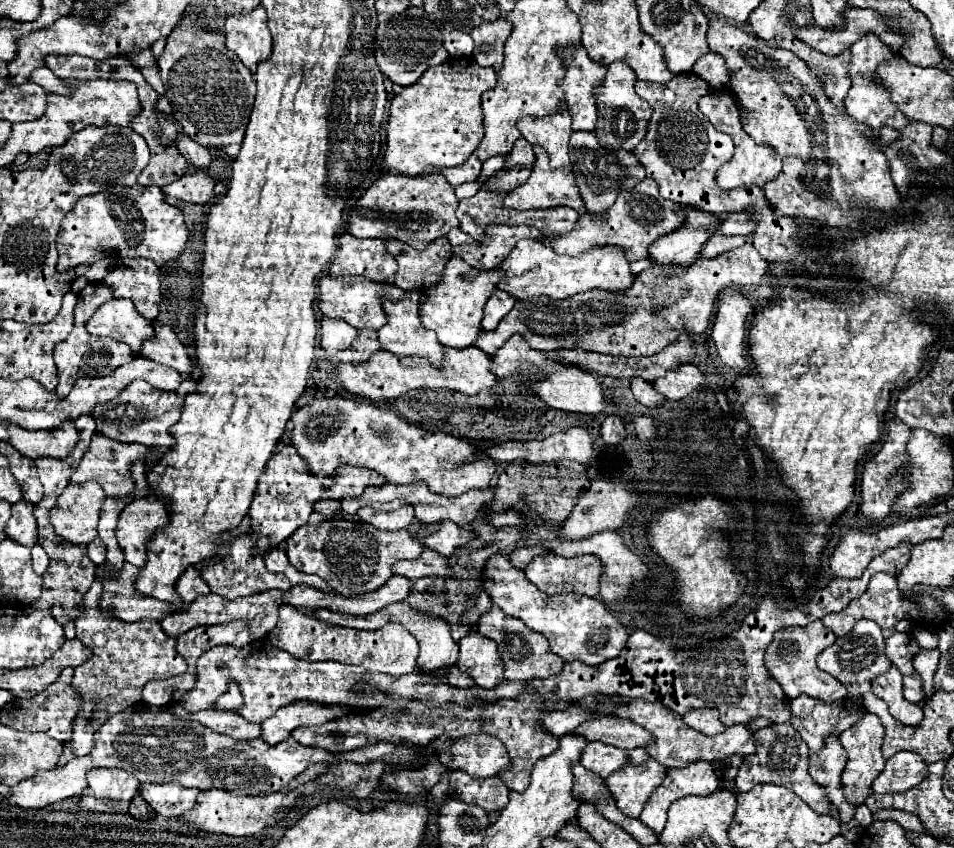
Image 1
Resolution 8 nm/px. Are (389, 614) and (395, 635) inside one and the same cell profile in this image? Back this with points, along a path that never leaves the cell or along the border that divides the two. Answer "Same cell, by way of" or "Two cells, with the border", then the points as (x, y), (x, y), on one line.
Two cells, with the border (336, 626), (366, 631), (378, 630), (390, 623), (397, 623), (405, 627), (418, 642), (417, 669)

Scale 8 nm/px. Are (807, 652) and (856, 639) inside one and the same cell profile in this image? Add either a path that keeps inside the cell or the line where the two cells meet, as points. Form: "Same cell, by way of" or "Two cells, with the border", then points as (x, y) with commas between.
Two cells, with the border (838, 637), (832, 646), (829, 646), (829, 648), (823, 650), (817, 656), (816, 663), (821, 670), (831, 674), (842, 684)

